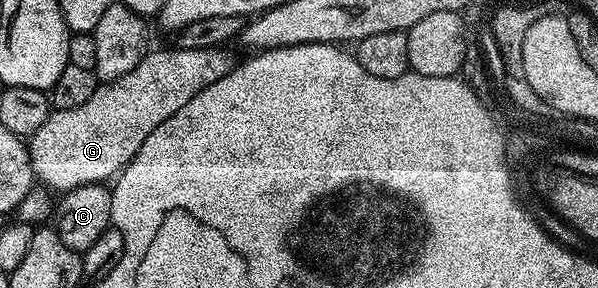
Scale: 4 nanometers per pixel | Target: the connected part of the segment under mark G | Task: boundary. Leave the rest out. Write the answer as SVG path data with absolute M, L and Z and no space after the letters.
M170 47L170 49L159 49L157 51L150 50L146 52L145 58L139 63L139 67L135 67L135 71L127 71L127 75L123 75L119 79L98 84L95 95L91 95L91 99L87 99L87 103L82 103L81 106L74 109L53 109L49 114L47 123L43 123L43 127L39 127L39 131L35 131L27 141L34 178L46 190L54 191L53 189L57 189L56 192L58 194L68 193L70 189L74 189L80 185L96 185L116 178L117 174L126 165L131 163L131 159L139 151L139 147L143 147L143 139L147 139L147 135L151 135L151 131L155 131L155 127L159 127L159 124L165 122L167 118L170 118L171 115L179 111L180 107L183 107L184 104L191 103L191 99L195 99L195 95L199 95L199 91L203 91L203 87L207 87L211 83L223 79L223 75L227 75L233 70L235 64L234 58L229 58L224 51L225 49L221 47L215 49L179 49Z

